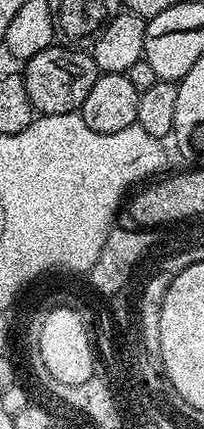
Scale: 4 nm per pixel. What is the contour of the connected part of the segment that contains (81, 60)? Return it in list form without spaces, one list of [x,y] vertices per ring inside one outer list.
[[[53,43],[46,51],[38,51],[38,55],[34,55],[22,65],[26,95],[30,95],[33,110],[46,117],[79,111],[84,105],[86,95],[90,95],[90,87],[94,87],[98,76],[91,52],[84,50],[83,53],[80,47],[60,44],[64,43]]]

